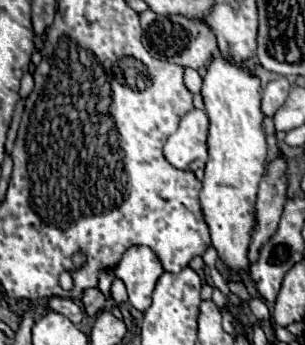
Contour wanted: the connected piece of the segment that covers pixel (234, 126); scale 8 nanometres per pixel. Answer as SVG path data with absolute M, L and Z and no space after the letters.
M218 53L208 65L202 85L206 113L210 117L210 135L200 205L210 227L212 245L230 275L250 267L248 247L250 233L256 225L256 193L268 155L258 85L258 77L250 75L240 65L230 65Z

